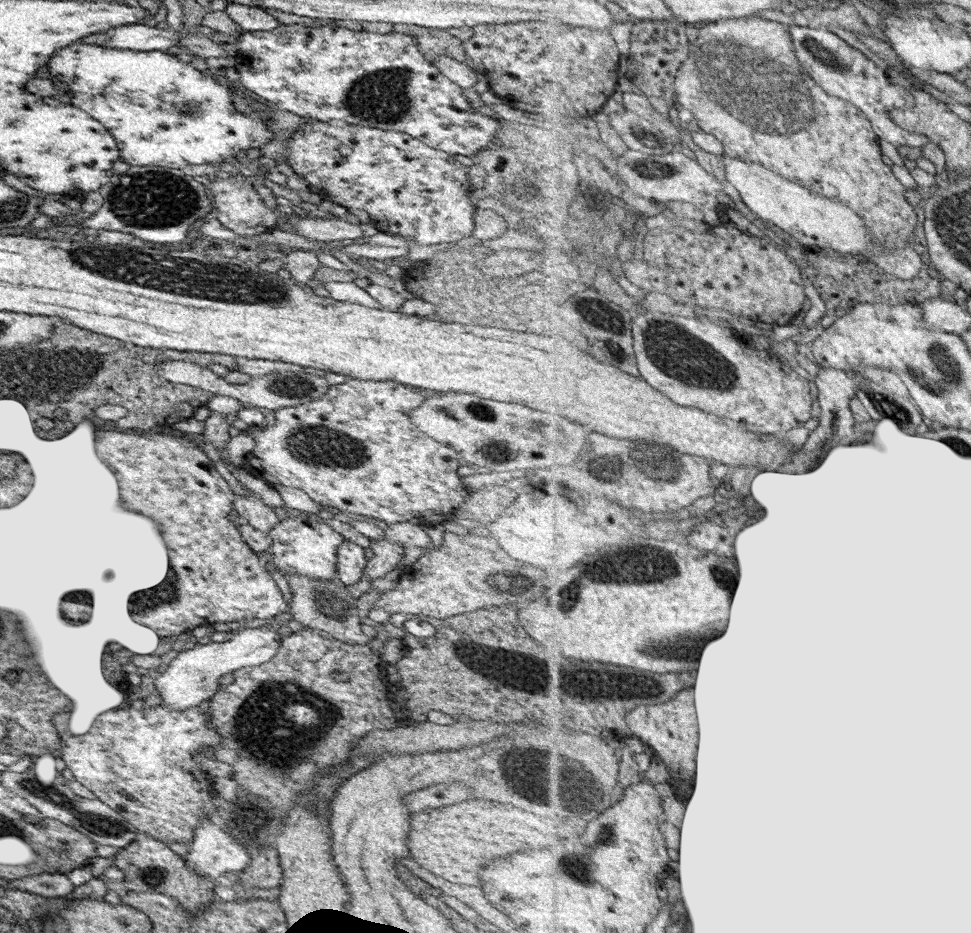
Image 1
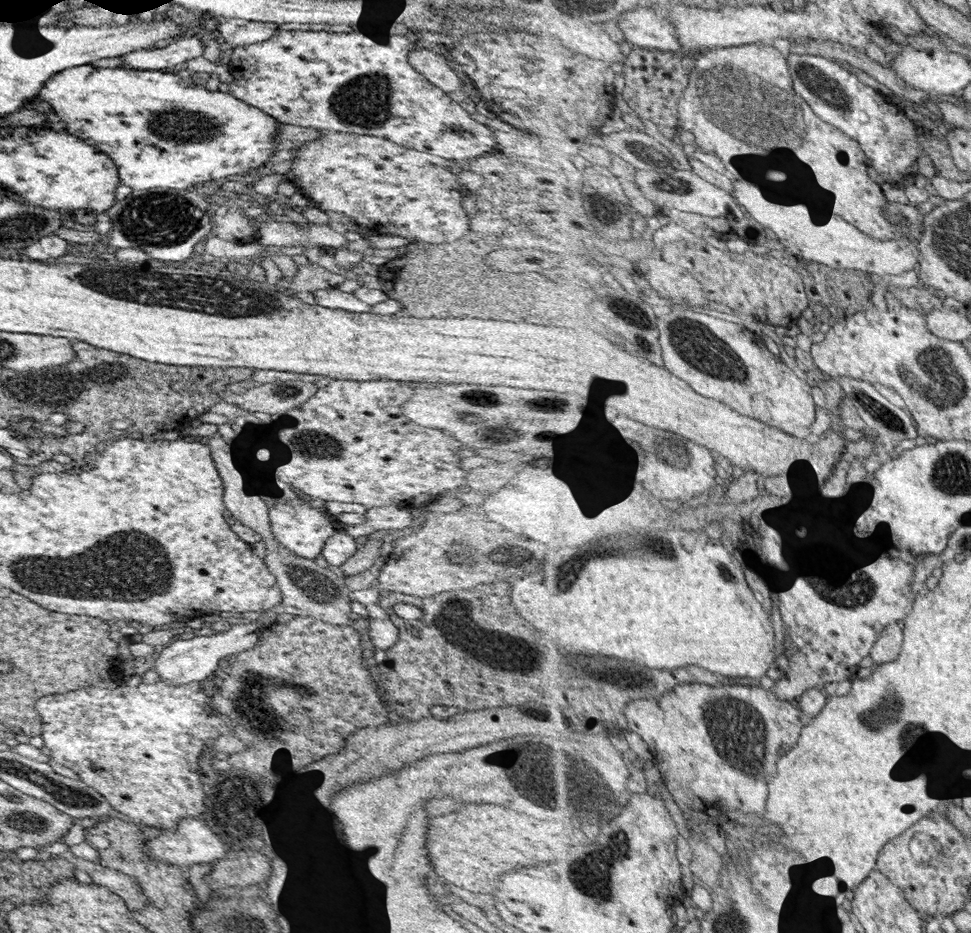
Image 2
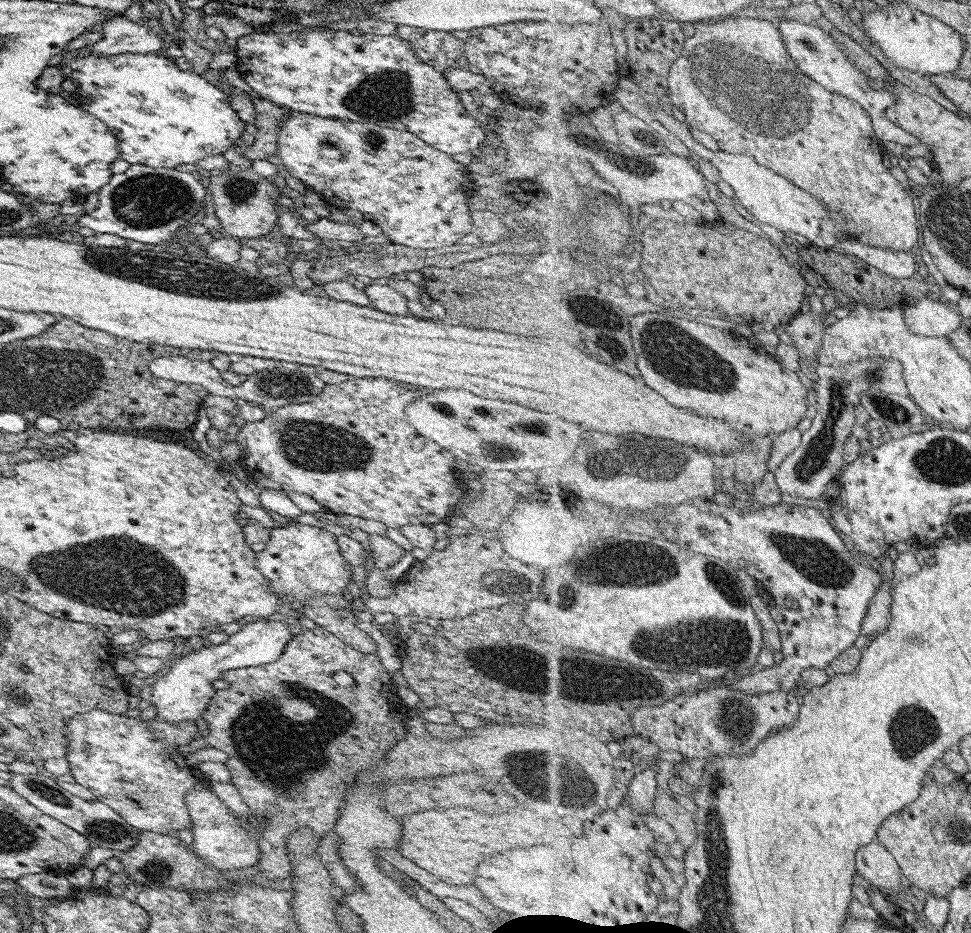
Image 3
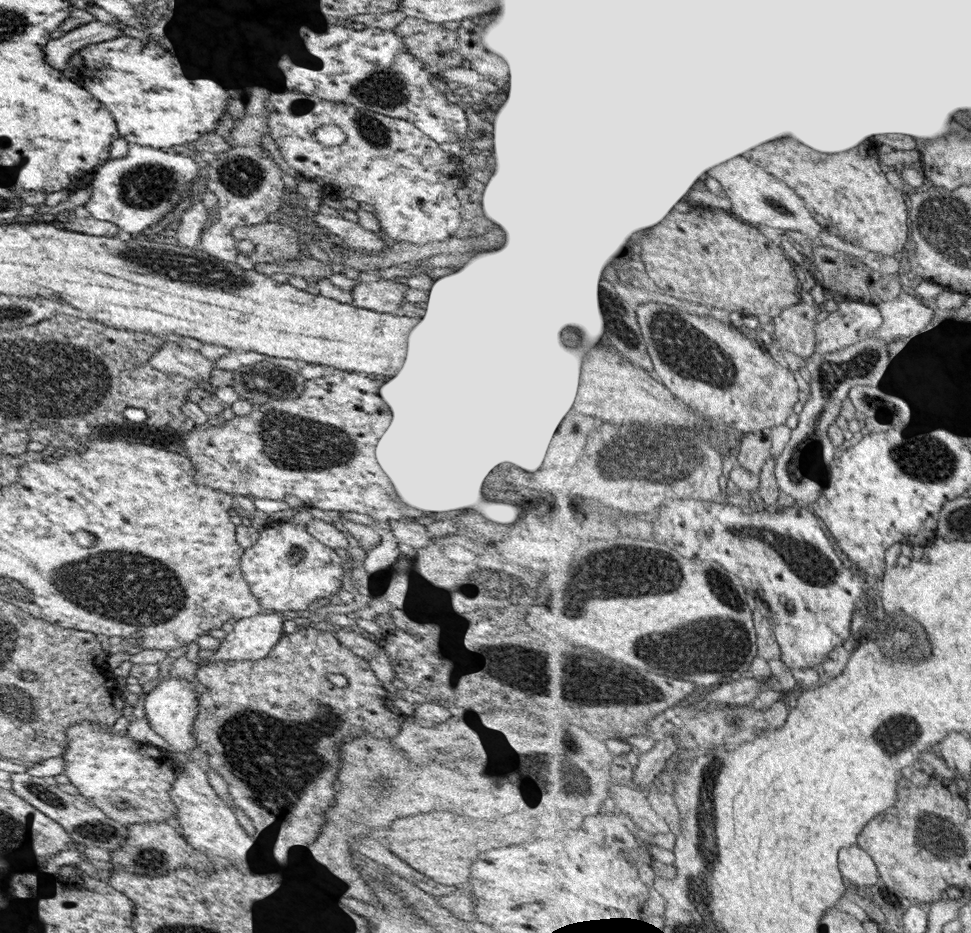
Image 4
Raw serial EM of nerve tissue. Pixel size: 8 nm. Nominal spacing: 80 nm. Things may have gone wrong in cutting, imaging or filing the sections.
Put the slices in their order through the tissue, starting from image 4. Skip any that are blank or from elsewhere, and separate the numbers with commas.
4, 3, 1, 2

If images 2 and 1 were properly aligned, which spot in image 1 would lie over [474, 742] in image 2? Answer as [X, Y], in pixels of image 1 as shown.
[470, 746]

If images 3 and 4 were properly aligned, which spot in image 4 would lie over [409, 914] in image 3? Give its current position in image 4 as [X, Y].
[405, 915]

